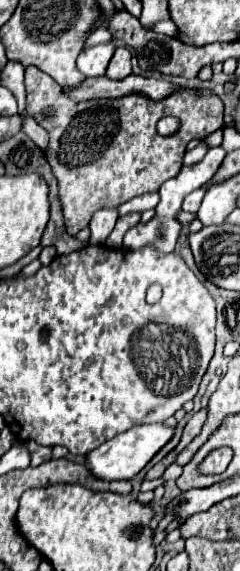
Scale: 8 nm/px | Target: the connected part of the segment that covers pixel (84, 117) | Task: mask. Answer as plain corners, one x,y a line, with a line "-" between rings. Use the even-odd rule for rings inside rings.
36,66
26,68
24,84
26,96
28,96
26,112
32,114
34,120
50,136
44,156
46,156
48,164
52,166
52,172
58,180
58,196
60,196
60,204
62,204
64,226
66,226
66,232
72,236
90,224
90,218
96,210
116,208
134,196
158,192
162,182
174,178
180,172
186,144
194,138
204,138
206,134
220,130
224,124
223,102
212,90
182,88
162,100
152,100
144,94
128,94
128,96
110,98
110,100
72,102
68,96
62,94
62,87
48,74
38,70
-
164,116
174,116
180,120
180,128
176,130
176,134
170,134
170,136
158,134
156,124

